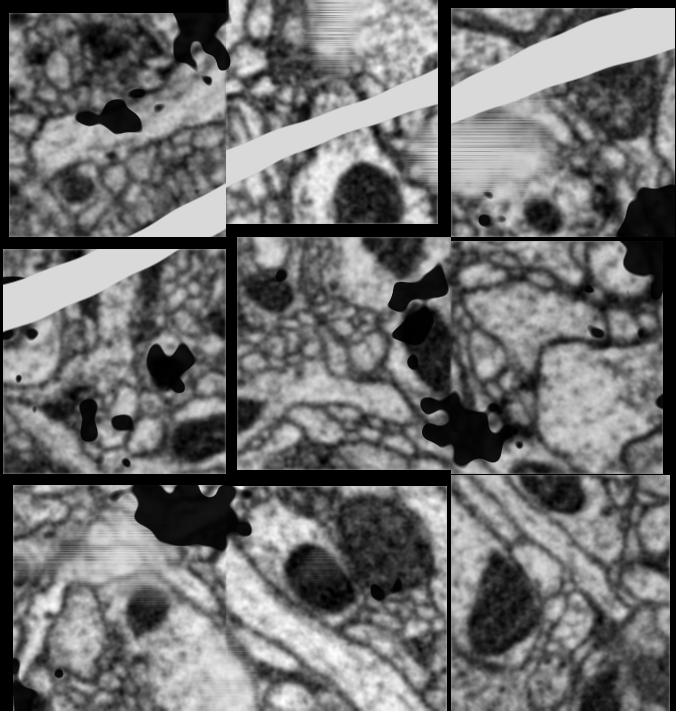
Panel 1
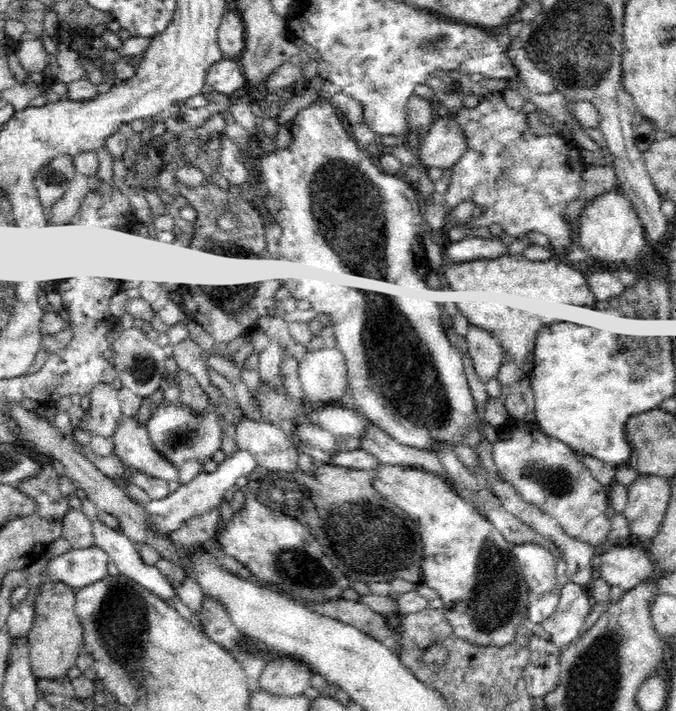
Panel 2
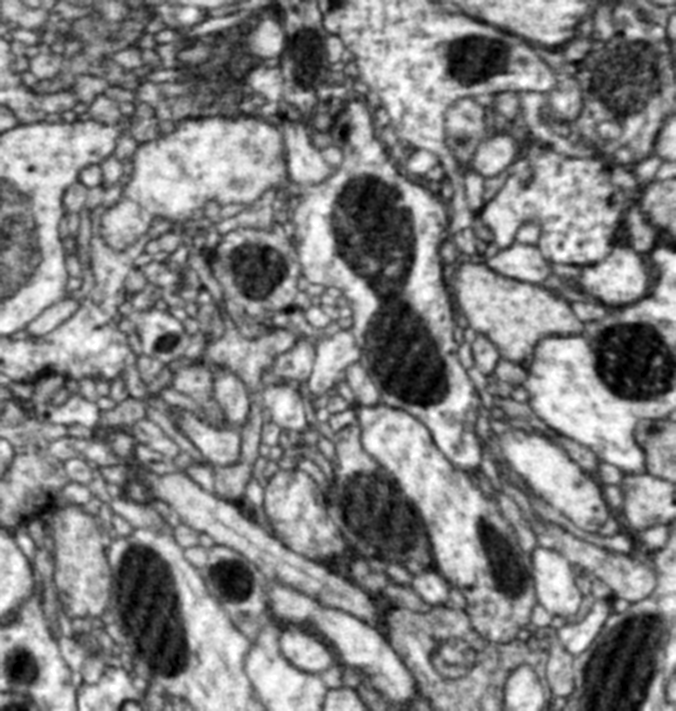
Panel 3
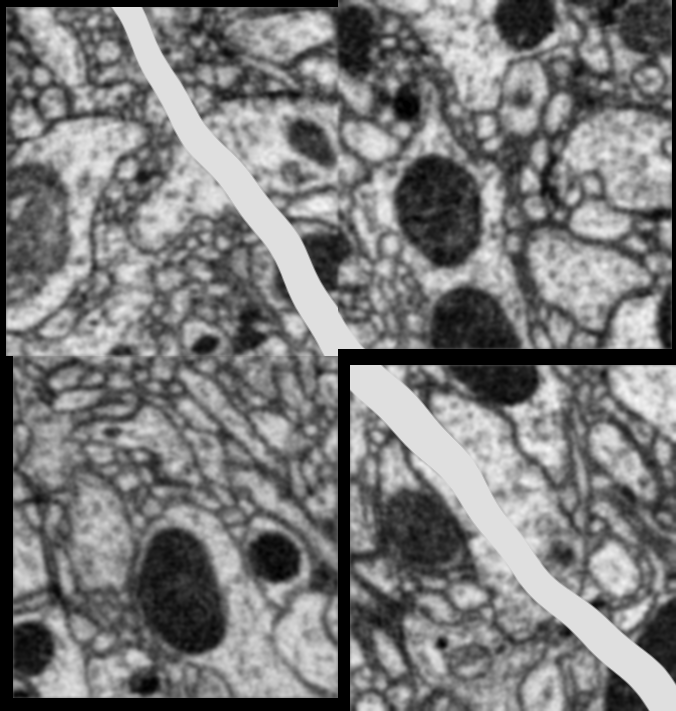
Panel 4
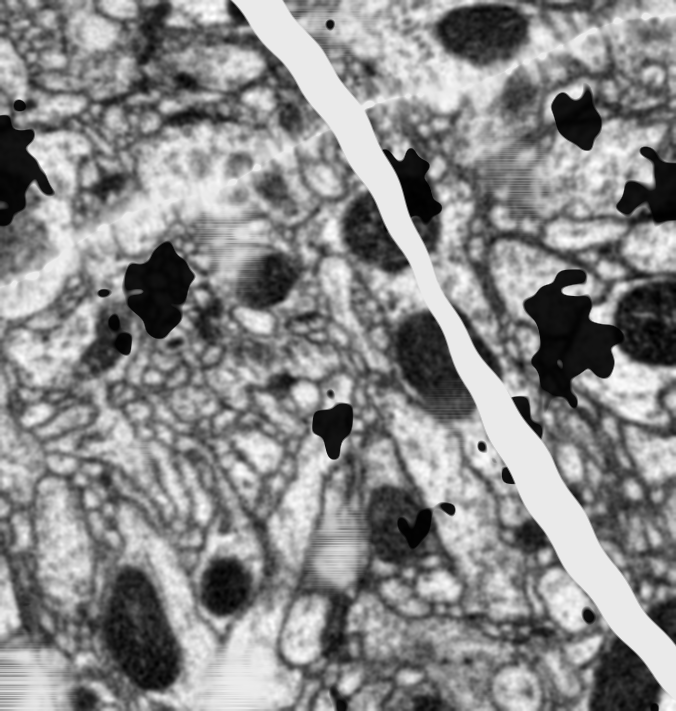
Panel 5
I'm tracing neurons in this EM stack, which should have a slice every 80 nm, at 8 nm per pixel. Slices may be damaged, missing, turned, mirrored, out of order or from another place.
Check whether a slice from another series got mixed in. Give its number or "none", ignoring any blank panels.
none

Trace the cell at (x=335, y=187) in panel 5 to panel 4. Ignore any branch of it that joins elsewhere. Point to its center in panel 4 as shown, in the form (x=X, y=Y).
(x=373, y=145)

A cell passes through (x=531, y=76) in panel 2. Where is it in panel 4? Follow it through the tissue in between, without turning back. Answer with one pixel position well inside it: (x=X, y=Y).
(x=594, y=52)

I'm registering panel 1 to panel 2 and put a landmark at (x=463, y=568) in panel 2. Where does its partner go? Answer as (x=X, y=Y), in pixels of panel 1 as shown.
(x=469, y=574)

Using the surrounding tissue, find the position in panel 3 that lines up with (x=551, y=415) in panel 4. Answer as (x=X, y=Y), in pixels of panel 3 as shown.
(x=468, y=420)

